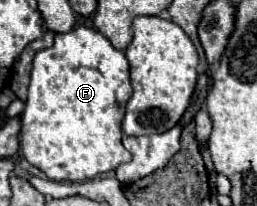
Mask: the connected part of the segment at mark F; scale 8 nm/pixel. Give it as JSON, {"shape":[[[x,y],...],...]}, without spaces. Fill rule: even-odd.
{"shape":[[[79,26],[65,34],[57,34],[55,44],[47,50],[39,50],[33,60],[29,96],[21,116],[19,134],[23,157],[37,166],[49,180],[57,182],[83,182],[97,174],[115,170],[123,162],[129,162],[131,154],[121,144],[121,120],[129,96],[131,84],[127,58],[121,50],[113,48],[99,30]]]}

